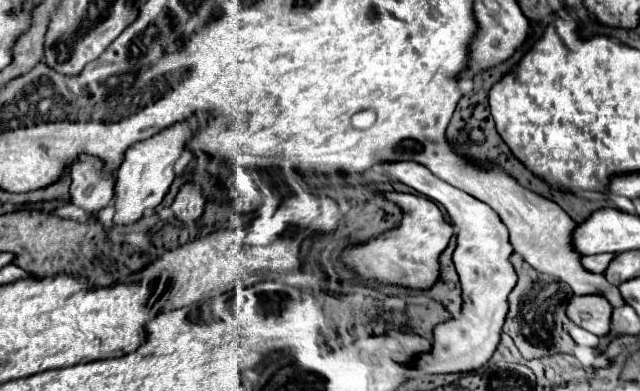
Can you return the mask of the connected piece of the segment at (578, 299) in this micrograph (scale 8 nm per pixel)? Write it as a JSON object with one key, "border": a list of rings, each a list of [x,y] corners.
{"border":[[[600,294],[572,296],[566,306],[566,316],[596,336],[606,336],[610,332],[610,314],[612,306]]]}

